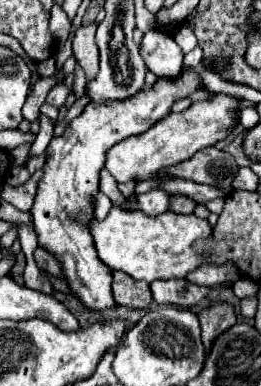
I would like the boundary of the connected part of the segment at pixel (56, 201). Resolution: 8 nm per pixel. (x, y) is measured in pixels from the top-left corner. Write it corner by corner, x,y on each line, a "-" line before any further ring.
184,72
174,82
158,78
152,88
144,88
136,98
128,98
128,102
118,100
110,104
86,106
84,112
66,128
66,132
60,138
52,138
46,148
44,176
38,184
38,194
30,210
34,218
34,230
38,234
38,246
62,262
66,282
74,290
76,298
80,298
92,310
110,310
116,306
110,288
112,272
106,270
106,266
98,260
94,240
86,224
92,216
92,196
100,190
98,172
104,166
106,152
120,140
152,128
158,120
170,114
170,106
176,98
190,96
198,88
202,88
198,76

